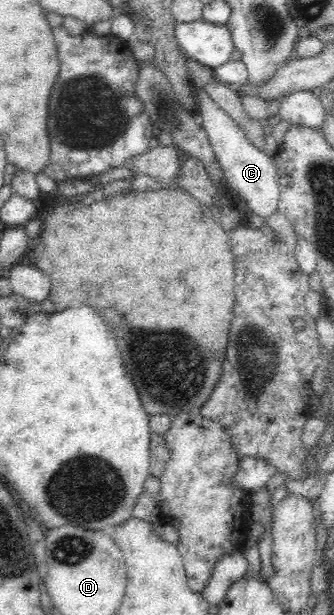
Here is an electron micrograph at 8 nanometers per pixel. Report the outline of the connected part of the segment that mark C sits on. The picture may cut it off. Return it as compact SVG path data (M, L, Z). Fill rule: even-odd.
M195 85L194 88L196 88L196 96L198 96L198 106L200 106L199 120L208 134L218 164L224 170L227 185L236 190L246 200L246 204L253 209L253 213L262 217L266 224L269 217L279 212L278 201L280 201L280 184L272 157L256 149L246 139L244 132L236 127L233 119L230 119L226 112L214 103L206 91Z

